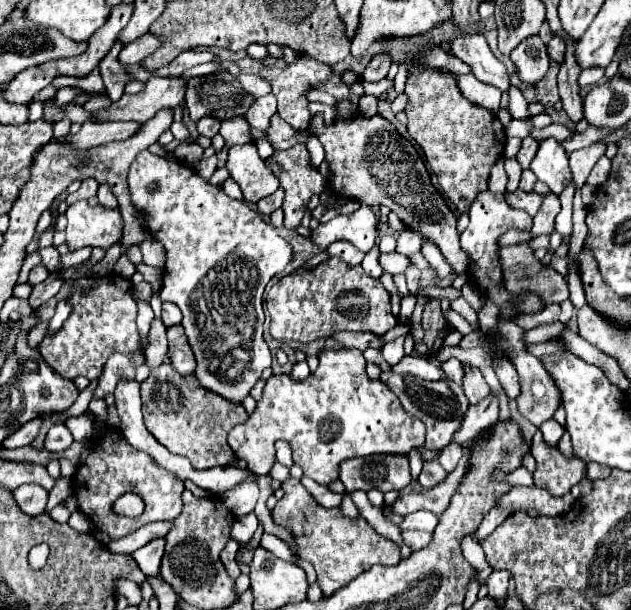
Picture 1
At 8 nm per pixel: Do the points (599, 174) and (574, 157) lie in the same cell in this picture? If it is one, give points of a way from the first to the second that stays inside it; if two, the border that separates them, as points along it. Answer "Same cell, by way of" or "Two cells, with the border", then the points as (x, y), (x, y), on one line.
Two cells, with the border (586, 183), (587, 178), (591, 170), (594, 168), (595, 164), (601, 157), (605, 155)

